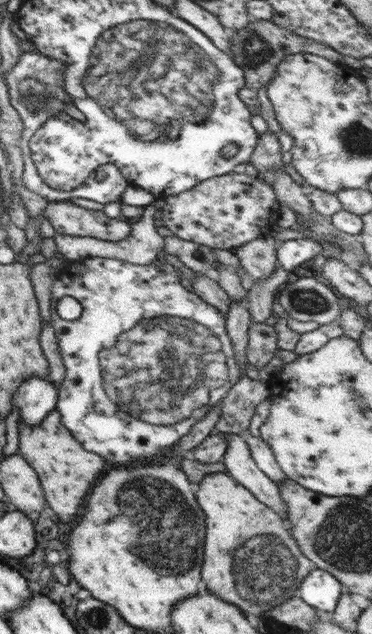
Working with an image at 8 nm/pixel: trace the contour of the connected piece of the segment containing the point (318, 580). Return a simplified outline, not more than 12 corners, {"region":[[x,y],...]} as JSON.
{"region":[[316,567],[299,597],[332,613],[343,591],[337,578]]}

